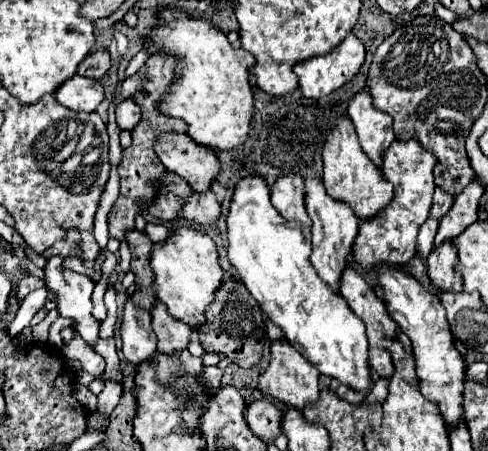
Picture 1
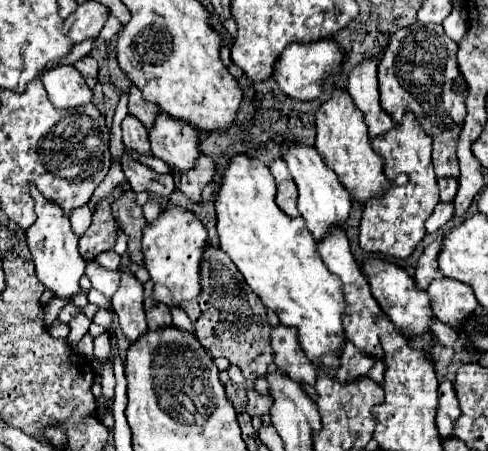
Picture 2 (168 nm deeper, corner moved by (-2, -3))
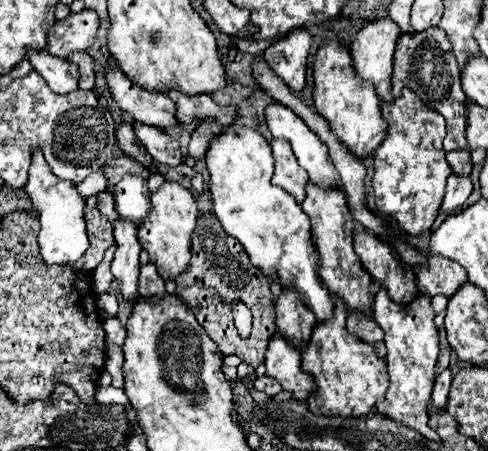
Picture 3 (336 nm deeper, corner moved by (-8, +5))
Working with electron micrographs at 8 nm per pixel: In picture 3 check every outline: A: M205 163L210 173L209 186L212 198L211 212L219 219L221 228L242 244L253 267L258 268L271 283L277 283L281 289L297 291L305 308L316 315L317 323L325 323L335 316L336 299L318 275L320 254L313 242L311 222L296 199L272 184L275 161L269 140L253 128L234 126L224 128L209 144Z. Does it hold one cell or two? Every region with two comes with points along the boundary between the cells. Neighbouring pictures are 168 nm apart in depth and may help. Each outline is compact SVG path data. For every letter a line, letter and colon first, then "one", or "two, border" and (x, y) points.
A: one

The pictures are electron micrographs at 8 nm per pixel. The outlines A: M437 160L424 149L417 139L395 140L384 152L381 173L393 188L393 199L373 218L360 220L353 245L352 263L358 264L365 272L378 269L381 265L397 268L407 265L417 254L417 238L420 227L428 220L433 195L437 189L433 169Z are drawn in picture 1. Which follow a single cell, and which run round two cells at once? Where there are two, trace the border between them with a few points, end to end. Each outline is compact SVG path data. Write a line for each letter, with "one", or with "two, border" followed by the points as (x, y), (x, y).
A: one

